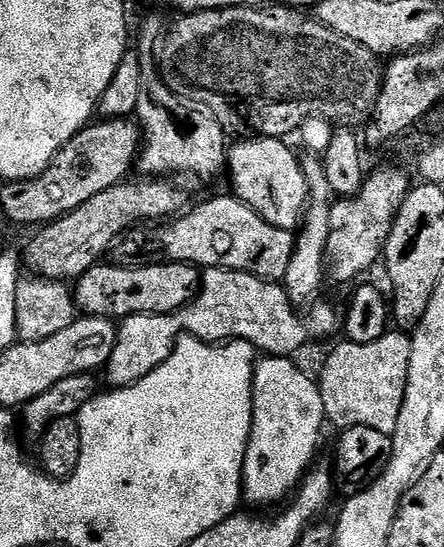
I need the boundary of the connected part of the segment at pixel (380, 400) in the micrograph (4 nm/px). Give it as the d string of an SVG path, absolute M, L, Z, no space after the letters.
M390 330L383 338L366 344L341 342L330 351L319 375L326 421L337 430L371 426L379 434L392 436L407 390L412 339L404 331Z

